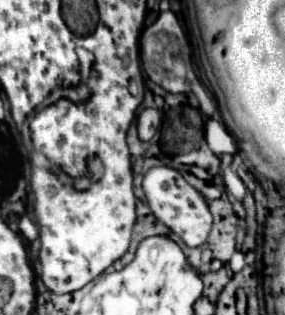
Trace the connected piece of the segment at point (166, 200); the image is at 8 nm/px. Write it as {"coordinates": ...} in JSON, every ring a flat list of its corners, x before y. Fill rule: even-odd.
{"coordinates":[[154,166,144,174,144,182,142,182,146,200,150,204,152,214,164,224,168,226,176,236,180,236,184,240,186,246,200,246,206,242,210,228,212,228,212,214,206,206,204,196,192,188,176,170,168,168,168,166]]}

